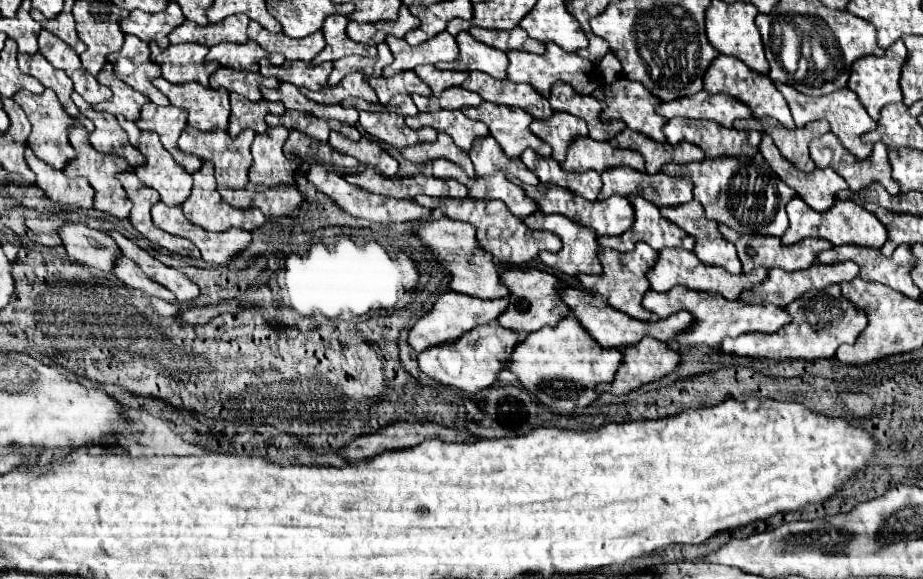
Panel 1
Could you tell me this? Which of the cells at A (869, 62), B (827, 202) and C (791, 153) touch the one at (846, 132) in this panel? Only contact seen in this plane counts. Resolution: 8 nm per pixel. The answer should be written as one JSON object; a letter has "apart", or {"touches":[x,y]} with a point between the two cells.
{"A":{"touches":[861,103]},"B":"apart","C":{"touches":[817,120]}}

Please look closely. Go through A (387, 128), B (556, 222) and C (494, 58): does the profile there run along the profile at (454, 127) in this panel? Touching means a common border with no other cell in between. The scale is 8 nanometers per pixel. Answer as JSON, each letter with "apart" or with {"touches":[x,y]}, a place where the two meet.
{"A":{"touches":[419,128]},"B":"apart","C":"apart"}

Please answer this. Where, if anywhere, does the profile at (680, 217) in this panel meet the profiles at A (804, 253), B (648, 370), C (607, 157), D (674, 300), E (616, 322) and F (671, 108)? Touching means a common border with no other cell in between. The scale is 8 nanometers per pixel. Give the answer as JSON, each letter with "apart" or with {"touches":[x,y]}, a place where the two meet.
{"A":{"touches":[738,257]},"B":"apart","C":"apart","D":"apart","E":"apart","F":"apart"}

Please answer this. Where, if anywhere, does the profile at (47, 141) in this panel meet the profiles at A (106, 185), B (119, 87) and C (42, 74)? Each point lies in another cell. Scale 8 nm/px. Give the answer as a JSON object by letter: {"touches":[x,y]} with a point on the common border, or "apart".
{"A":{"touches":[71,145]},"B":"apart","C":{"touches":[60,103]}}

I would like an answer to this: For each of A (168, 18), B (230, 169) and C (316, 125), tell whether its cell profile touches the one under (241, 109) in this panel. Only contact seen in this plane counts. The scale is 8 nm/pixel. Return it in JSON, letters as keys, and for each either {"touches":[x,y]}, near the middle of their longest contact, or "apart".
{"A":"apart","B":{"touches":[241,132]},"C":{"touches":[272,114]}}

